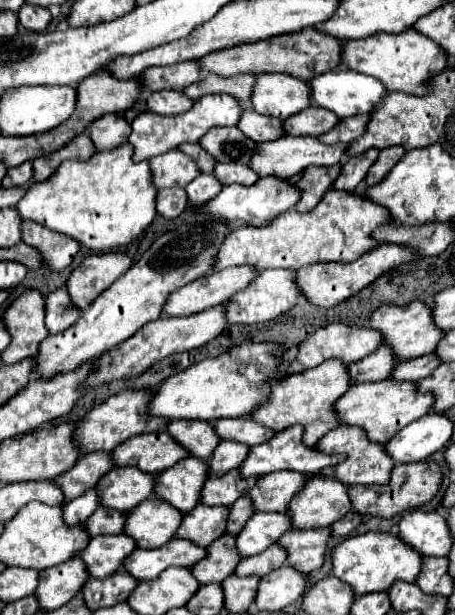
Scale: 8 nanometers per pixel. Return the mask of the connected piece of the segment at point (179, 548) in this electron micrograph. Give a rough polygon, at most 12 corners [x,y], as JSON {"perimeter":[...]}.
{"perimeter":[[174,539],[136,549],[124,569],[150,581],[172,565],[196,565],[204,547]]}

